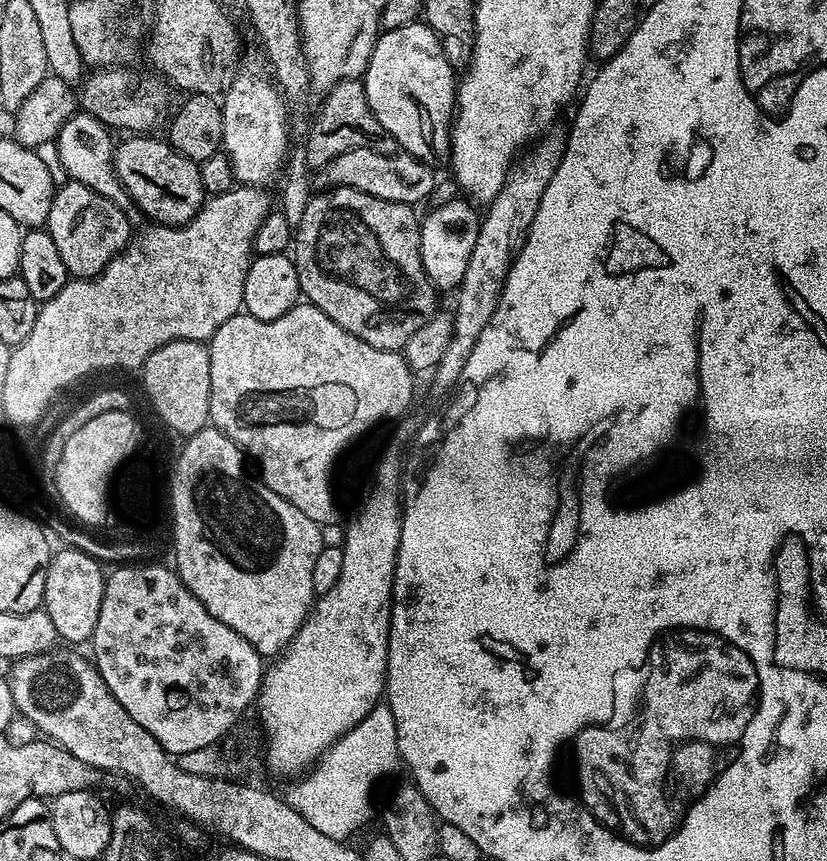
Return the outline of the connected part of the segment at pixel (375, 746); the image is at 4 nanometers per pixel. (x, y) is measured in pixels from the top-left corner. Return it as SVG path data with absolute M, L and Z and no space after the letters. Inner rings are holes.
M387 703L374 705L354 727L332 744L326 755L315 761L311 769L312 776L305 775L292 788L290 803L314 830L322 830L322 834L334 836L338 840L347 841L352 828L356 828L364 820L364 812L360 807L364 799L372 792L376 780L388 776L401 763L398 750L398 730L394 726L394 714ZM332 792L332 801L328 808L332 816L316 816L324 808L324 795Z

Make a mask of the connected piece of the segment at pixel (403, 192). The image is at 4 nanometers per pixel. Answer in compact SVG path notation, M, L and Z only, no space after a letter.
M351 148L338 154L338 158L334 158L327 166L319 169L315 173L314 184L320 190L329 186L353 188L374 198L382 198L386 202L416 206L419 205L419 200L427 201L436 186L438 176L432 171L433 165L424 164L409 152L397 150L386 153L375 152L369 148Z

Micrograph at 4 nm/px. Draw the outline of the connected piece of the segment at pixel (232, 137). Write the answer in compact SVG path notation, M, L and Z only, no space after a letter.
M244 72L233 75L221 99L222 148L231 162L233 177L248 186L264 186L279 175L285 163L288 144L288 120L285 99L269 75Z

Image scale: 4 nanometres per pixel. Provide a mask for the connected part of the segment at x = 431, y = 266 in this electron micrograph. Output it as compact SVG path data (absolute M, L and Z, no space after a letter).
M457 198L445 205L431 209L428 217L420 220L420 257L428 281L441 293L451 293L459 288L466 274L466 266L470 262L470 254L474 254L474 242L478 238L481 217L475 216L463 199Z

